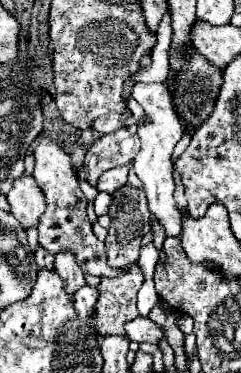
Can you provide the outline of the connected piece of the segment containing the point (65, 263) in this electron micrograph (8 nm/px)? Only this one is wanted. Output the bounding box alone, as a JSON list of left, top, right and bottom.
[55,252,85,294]

